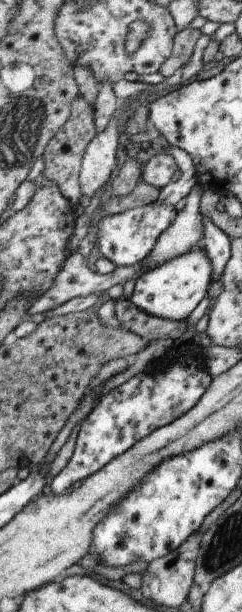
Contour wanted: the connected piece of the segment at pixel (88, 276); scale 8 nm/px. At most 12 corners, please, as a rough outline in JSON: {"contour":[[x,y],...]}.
{"contour":[[80,252],[65,258],[52,286],[24,311],[31,316],[72,297],[105,294],[137,279],[145,260],[101,275]]}

